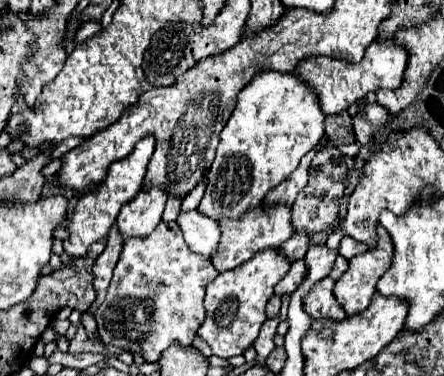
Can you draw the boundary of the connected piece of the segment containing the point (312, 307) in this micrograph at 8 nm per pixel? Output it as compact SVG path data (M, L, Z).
M325 277L323 281L319 281L319 285L315 285L315 289L307 293L307 297L303 297L305 313L309 313L313 319L341 321L345 313L333 295L333 287L335 287L335 281L331 277Z

